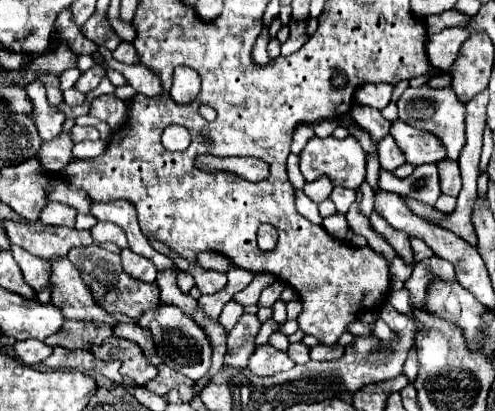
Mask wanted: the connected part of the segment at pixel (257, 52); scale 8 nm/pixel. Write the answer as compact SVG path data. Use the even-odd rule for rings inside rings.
M265 29L265 31L261 31L261 35L257 37L257 43L255 43L253 51L251 51L253 63L255 63L257 67L265 67L265 65L269 63L269 55L267 55L267 43L269 43L269 33L267 33L267 29Z

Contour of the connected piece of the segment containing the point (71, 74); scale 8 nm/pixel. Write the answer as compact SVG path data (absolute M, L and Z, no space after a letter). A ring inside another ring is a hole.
M67 69L67 71L63 71L63 73L59 75L59 83L61 83L59 89L61 89L61 91L67 91L69 87L73 87L75 81L79 79L79 75L81 75L79 69Z

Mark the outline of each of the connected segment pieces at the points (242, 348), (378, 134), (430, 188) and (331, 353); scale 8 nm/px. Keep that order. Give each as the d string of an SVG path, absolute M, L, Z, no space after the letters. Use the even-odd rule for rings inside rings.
M241 315L233 331L227 335L227 355L223 367L237 367L243 369L249 361L249 355L253 351L253 337L259 331L259 319L257 315Z
M355 105L351 109L351 117L357 121L357 125L361 129L365 129L369 133L373 143L379 143L389 133L389 121L377 109L371 109L367 105L365 107L363 105Z
M421 165L415 167L415 171L399 181L399 191L393 191L397 195L409 195L413 199L419 199L427 205L435 205L437 197L441 195L439 191L439 175L437 175L437 165Z
M318 344L309 350L309 356L312 360L316 361L330 361L341 357L342 353L339 352L339 349L338 344L333 346Z

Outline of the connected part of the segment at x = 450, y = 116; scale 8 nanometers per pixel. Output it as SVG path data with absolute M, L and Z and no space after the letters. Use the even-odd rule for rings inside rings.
M427 85L413 89L409 87L401 99L397 101L399 107L399 119L409 123L411 127L419 127L425 129L429 133L433 133L435 137L439 137L439 141L443 143L443 147L447 149L447 159L457 159L461 149L463 149L463 141L465 141L465 105L459 103L459 99L455 97L453 89L431 89Z

